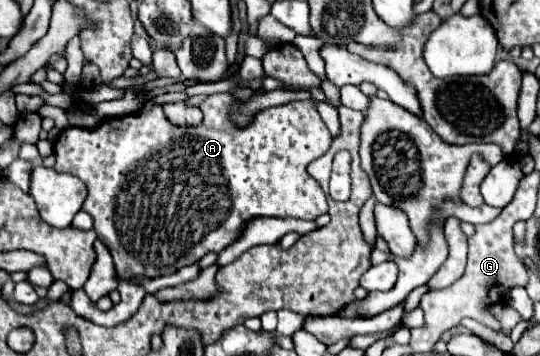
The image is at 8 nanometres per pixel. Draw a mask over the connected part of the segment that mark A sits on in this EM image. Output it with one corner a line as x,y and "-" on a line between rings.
228,92
206,98
200,104
200,110
204,114
204,122
196,128
172,126
166,120
162,108
154,106
144,114
128,114
122,118
104,120
96,130
62,130
60,140
54,144
54,170
78,176
86,184
88,196
82,210
92,216
98,238
106,244
112,258
116,260
118,290
122,296
118,304
104,312
98,310
84,290
72,290
70,306
76,316
106,328
118,326
134,316
146,296
142,286
134,286
136,276
166,276
200,260
210,250
220,252
238,238
242,226
254,216
314,220
316,216
328,212
326,196
320,184
306,172
308,164
324,156
332,142
332,134
328,132
312,100
266,108
258,112
246,128
236,128
236,124
230,120
232,94

